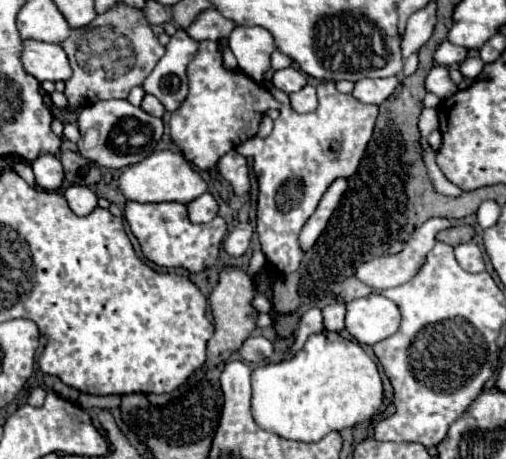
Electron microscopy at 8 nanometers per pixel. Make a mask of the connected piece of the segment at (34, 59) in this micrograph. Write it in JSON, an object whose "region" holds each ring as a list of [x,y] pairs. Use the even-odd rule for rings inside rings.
{"region":[[[24,40],[20,60],[22,60],[24,70],[28,74],[32,74],[38,82],[42,82],[42,80],[50,80],[50,82],[68,80],[72,74],[68,58],[66,58],[60,44]]]}

